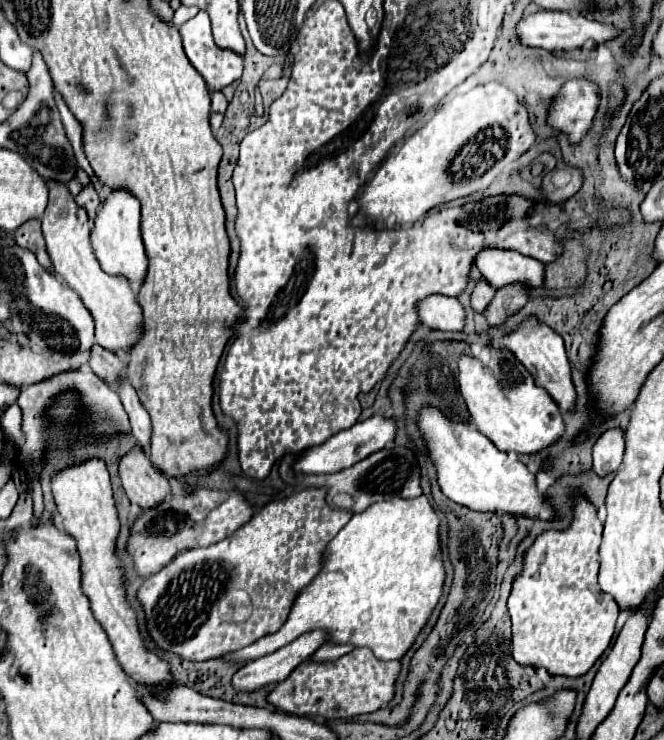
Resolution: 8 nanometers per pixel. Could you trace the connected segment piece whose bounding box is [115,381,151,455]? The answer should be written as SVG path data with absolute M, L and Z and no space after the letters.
M119 381L119 387L115 389L123 401L123 407L129 415L133 437L137 439L137 445L143 449L145 455L149 455L149 445L151 445L151 419L143 405L139 403L139 397L135 389L127 381Z

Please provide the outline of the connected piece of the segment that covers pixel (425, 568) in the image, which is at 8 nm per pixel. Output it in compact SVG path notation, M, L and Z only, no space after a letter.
M425 495L415 499L391 499L383 503L373 503L363 513L355 513L353 519L327 545L325 565L321 573L311 581L307 589L301 591L289 613L287 623L273 637L263 637L255 641L255 645L249 645L239 653L229 653L225 659L247 661L263 657L313 629L327 629L331 635L331 643L351 643L355 647L369 647L375 657L383 661L401 659L413 647L417 635L427 625L443 593L445 567L439 545L439 525L439 517Z

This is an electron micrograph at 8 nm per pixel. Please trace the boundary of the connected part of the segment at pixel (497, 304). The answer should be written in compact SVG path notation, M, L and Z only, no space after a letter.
M507 285L499 289L485 311L485 319L491 327L501 327L511 315L515 315L527 303L527 287Z

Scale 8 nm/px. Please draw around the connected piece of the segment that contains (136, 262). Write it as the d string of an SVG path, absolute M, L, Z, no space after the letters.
M111 191L107 193L107 201L99 209L95 217L95 225L91 229L91 243L103 271L109 275L125 277L133 287L143 285L147 273L147 255L139 233L139 217L141 217L139 201L131 193Z

